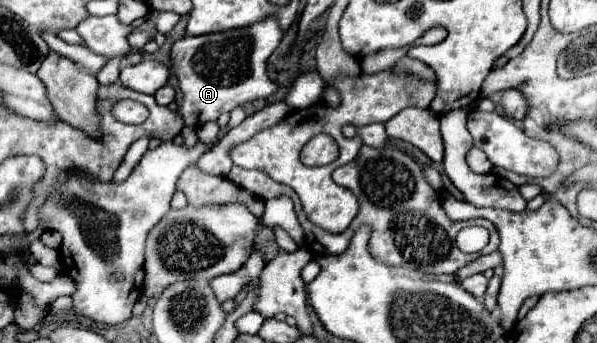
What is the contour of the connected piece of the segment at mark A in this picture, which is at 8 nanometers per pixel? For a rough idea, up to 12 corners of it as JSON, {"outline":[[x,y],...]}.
{"outline":[[276,17],[172,45],[184,93],[198,127],[278,87],[266,59]]}

